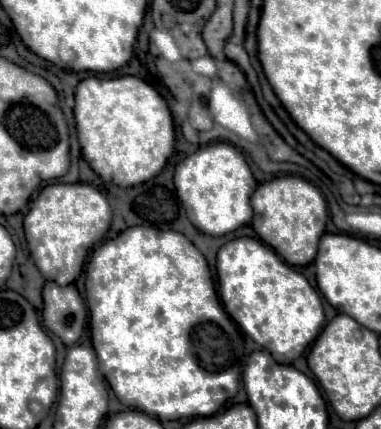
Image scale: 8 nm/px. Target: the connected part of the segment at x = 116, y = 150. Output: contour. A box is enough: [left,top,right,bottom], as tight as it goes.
[74,76,174,186]

